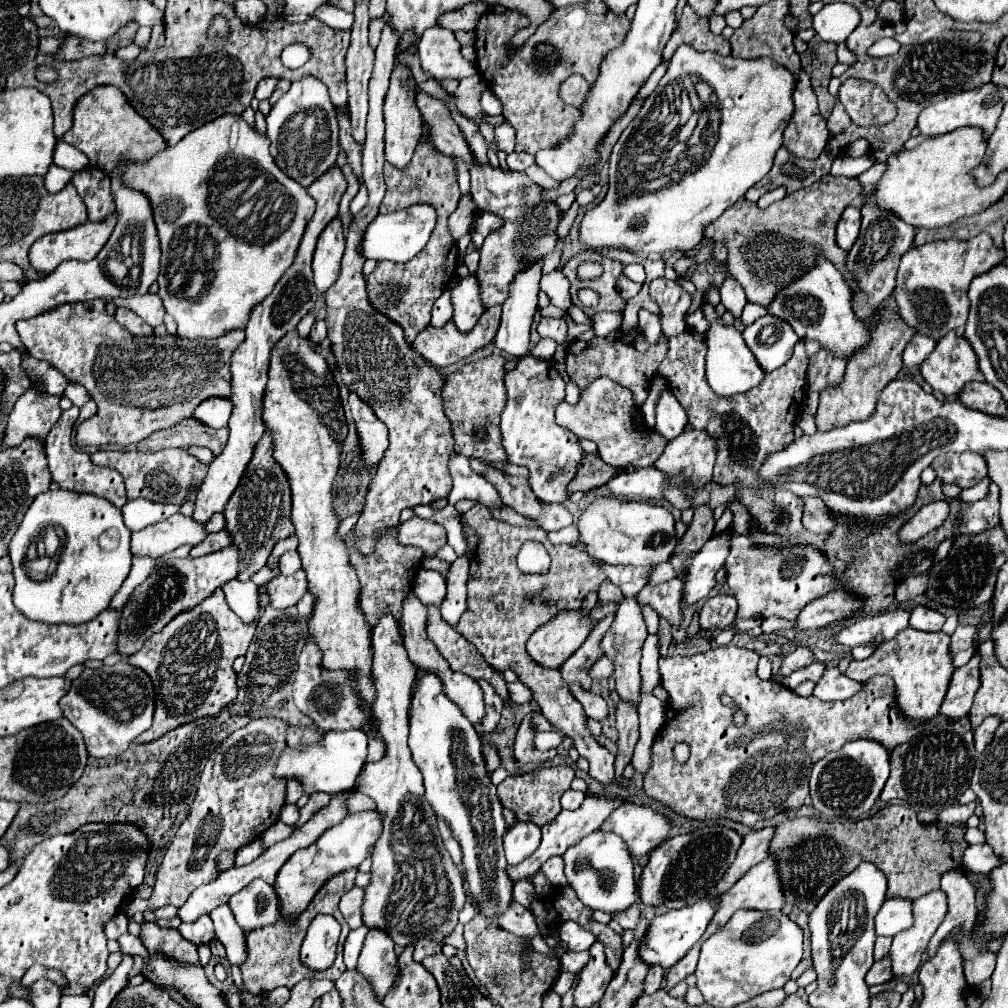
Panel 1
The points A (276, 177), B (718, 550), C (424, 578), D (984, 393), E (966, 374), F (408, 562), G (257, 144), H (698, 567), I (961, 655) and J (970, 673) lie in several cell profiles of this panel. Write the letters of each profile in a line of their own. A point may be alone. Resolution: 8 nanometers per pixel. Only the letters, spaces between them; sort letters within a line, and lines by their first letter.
A G
B H
C
D
E
F
I
J

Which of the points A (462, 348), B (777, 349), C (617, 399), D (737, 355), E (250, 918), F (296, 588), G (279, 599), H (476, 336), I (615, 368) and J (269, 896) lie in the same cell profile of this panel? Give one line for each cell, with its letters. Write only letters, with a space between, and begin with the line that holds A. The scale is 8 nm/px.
A H
B
C
D
E J
F G
I

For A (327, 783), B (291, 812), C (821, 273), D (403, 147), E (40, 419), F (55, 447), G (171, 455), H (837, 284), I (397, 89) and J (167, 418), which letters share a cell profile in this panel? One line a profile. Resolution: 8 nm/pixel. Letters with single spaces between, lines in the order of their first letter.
A
B
C H
D I
E
F
G
J

